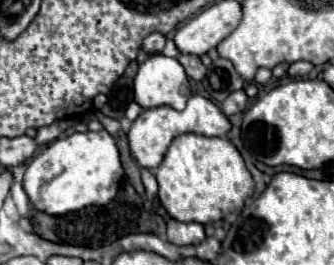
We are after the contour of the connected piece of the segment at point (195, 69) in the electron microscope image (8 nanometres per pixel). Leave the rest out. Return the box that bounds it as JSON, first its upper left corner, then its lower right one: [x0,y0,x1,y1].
[178,55,206,81]

